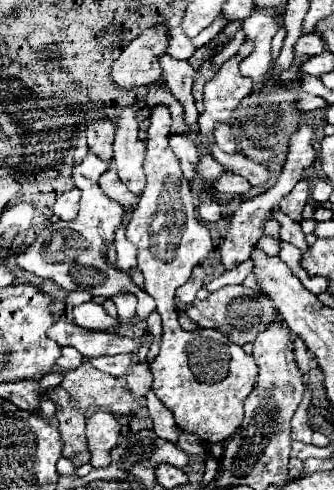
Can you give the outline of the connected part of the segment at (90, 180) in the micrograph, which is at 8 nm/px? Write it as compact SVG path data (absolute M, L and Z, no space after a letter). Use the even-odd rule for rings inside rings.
M87 153L79 165L73 167L73 179L75 185L81 189L81 209L79 215L73 221L57 221L51 223L41 235L17 255L17 265L23 271L29 271L37 277L51 279L53 283L61 285L67 291L87 291L91 295L103 295L113 297L115 291L133 291L139 299L137 315L141 319L147 319L151 311L155 311L155 301L141 291L135 283L127 279L127 275L119 273L115 267L111 267L105 259L107 247L113 243L115 229L121 223L123 207L109 199L97 185L97 179L109 169L109 163L99 159L95 153ZM63 231L75 231L79 235L63 235Z

